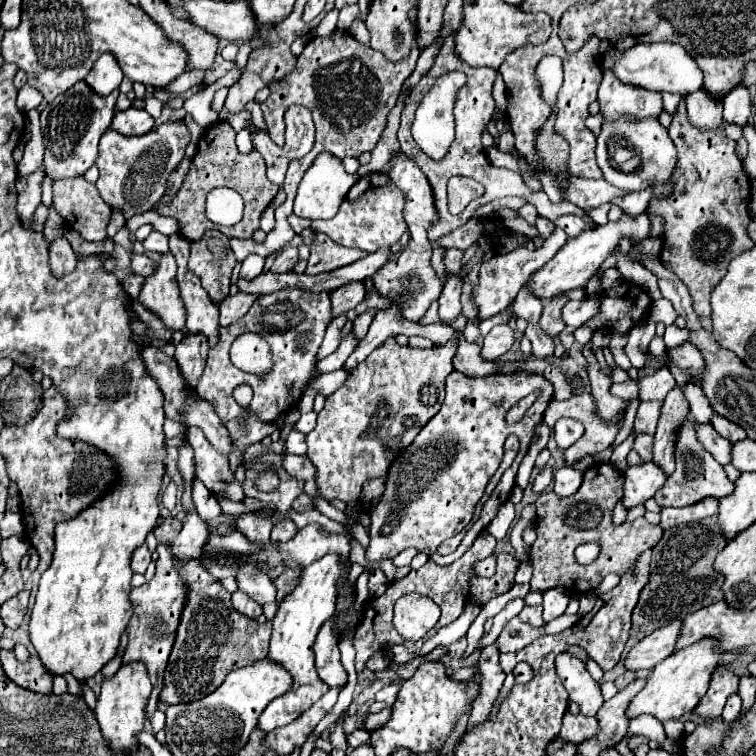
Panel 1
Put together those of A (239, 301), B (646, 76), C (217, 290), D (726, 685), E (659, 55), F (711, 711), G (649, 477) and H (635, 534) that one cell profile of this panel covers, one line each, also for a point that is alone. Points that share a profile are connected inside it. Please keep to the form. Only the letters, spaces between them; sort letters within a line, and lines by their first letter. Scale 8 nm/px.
A
B E
C
D F
G
H

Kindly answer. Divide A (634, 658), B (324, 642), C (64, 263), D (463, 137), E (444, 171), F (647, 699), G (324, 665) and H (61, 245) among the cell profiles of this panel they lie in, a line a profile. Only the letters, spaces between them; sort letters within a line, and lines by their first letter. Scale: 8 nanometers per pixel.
A
B G
C H
D E
F

